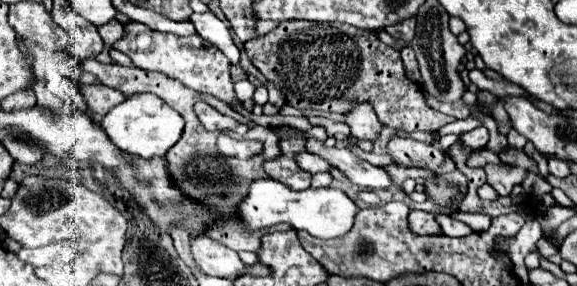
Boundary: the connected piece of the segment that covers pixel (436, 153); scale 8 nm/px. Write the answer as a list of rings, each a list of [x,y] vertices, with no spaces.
[[[395,136],[387,148],[395,162],[401,166],[427,168],[437,176],[455,170],[455,162],[447,154],[443,154],[443,150],[439,150],[435,144],[423,144],[411,138]]]

